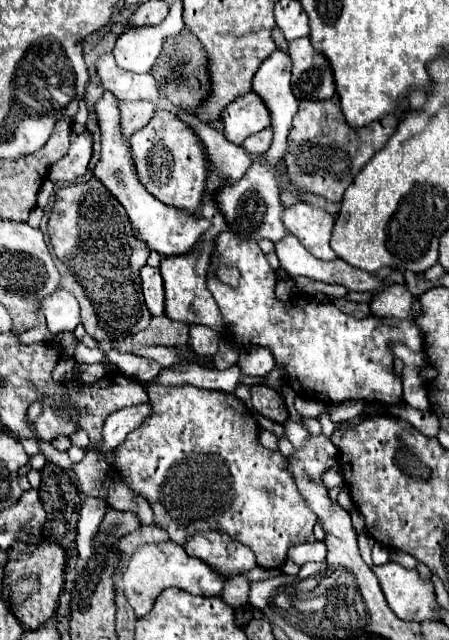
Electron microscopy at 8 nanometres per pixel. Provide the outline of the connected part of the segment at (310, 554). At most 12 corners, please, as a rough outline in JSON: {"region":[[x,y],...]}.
{"region":[[324,541],[294,545],[288,551],[296,565],[324,561]]}

